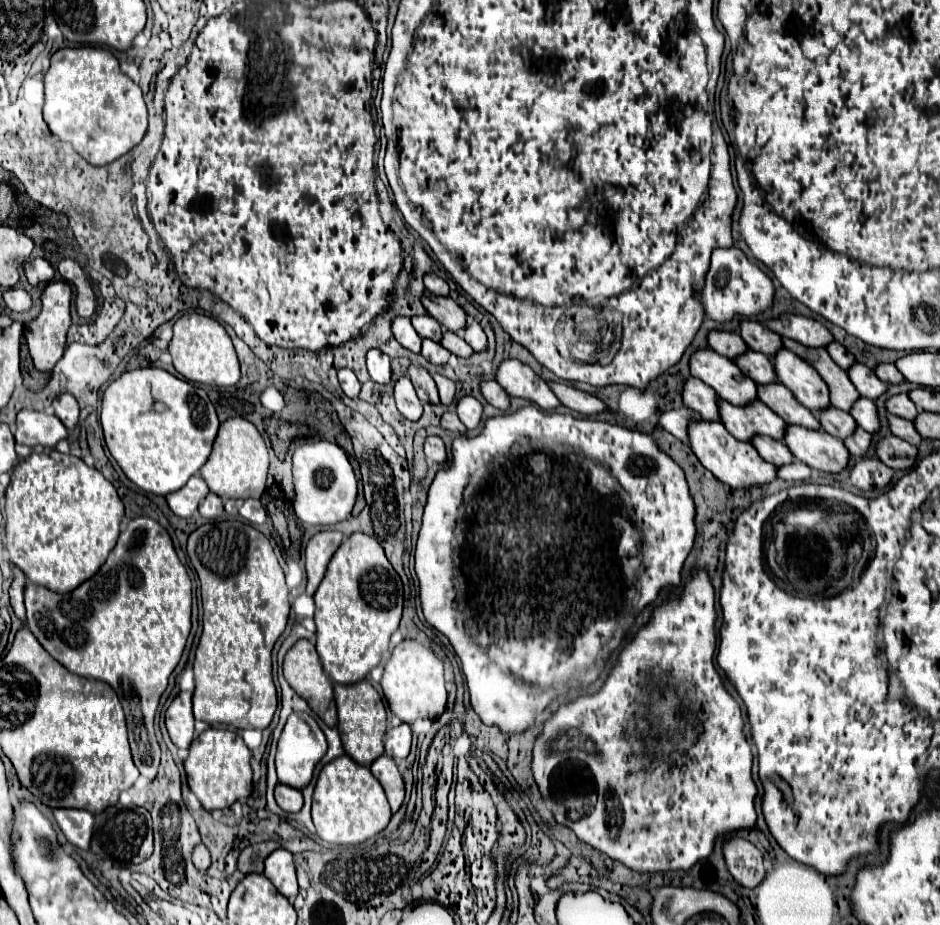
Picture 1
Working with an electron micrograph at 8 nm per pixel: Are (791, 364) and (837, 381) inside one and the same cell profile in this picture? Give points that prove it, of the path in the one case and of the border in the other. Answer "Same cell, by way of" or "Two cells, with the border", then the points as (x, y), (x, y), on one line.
Two cells, with the border (783, 347), (791, 350), (796, 356), (802, 358), (804, 362), (808, 362), (810, 366), (814, 367), (820, 378), (828, 385), (831, 405)

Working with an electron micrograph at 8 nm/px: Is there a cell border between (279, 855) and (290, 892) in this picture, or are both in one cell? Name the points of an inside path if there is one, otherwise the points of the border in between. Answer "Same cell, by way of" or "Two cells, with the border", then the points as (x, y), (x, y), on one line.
Same cell, by way of (287, 874)

